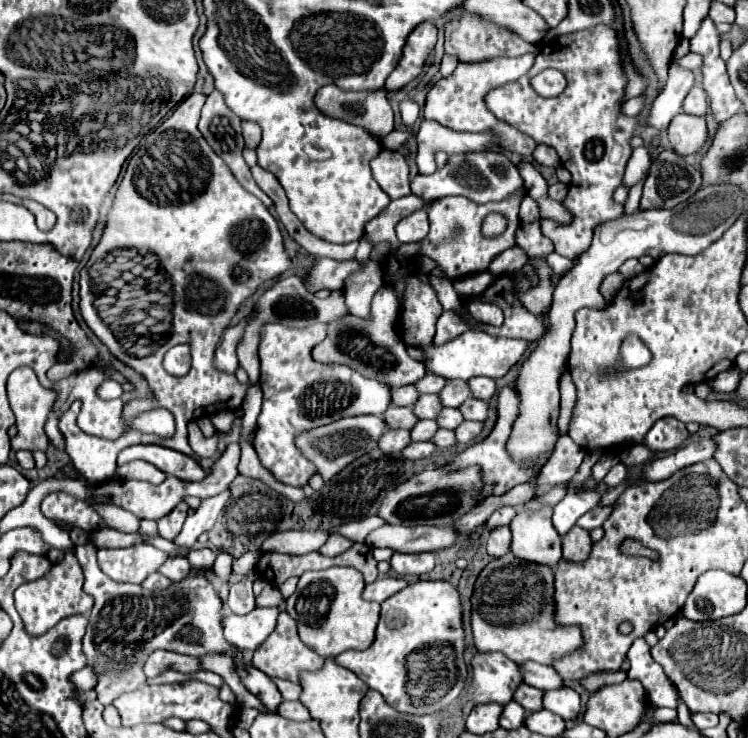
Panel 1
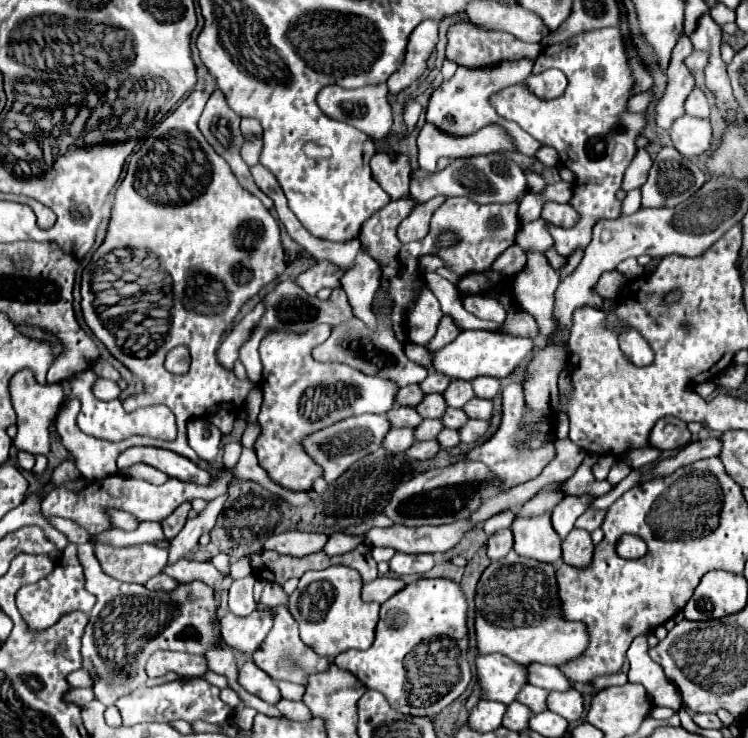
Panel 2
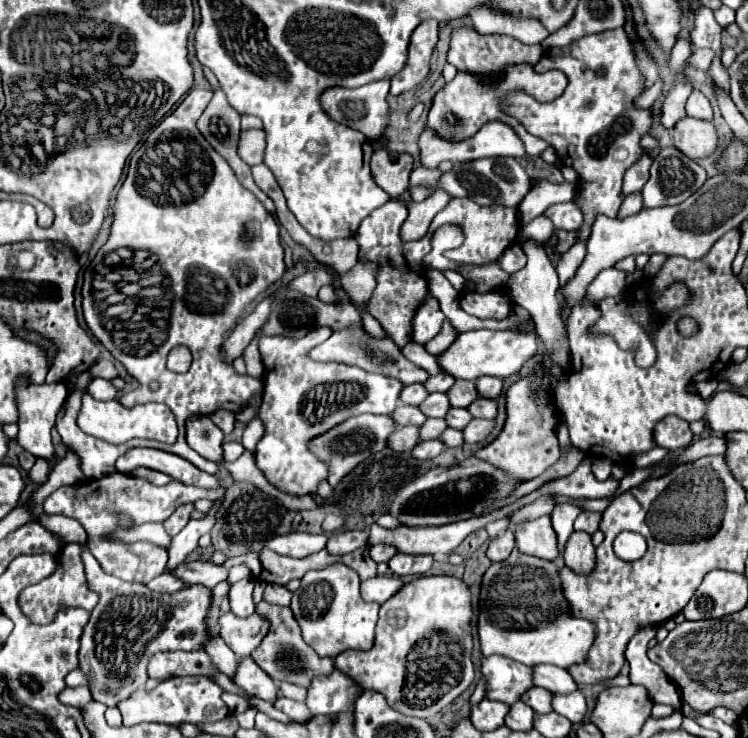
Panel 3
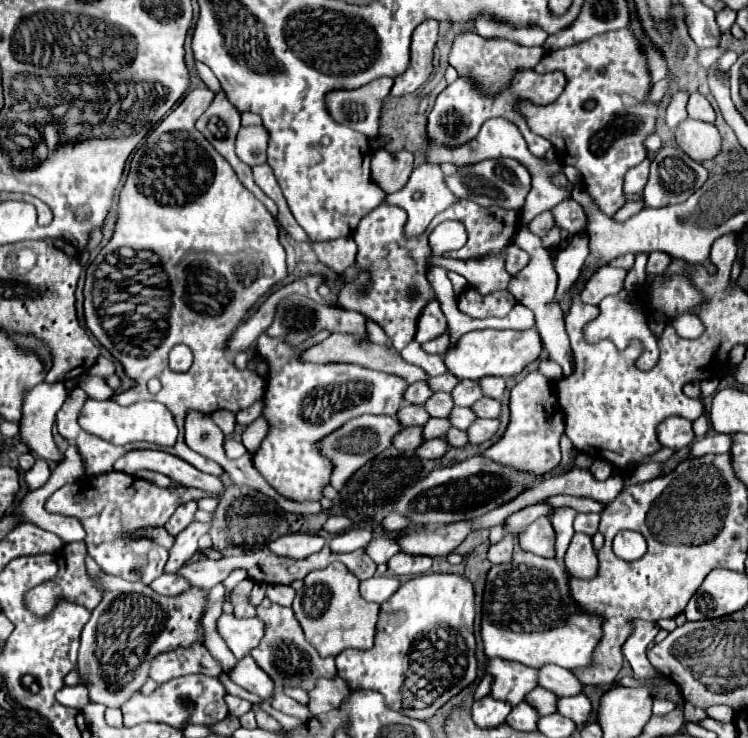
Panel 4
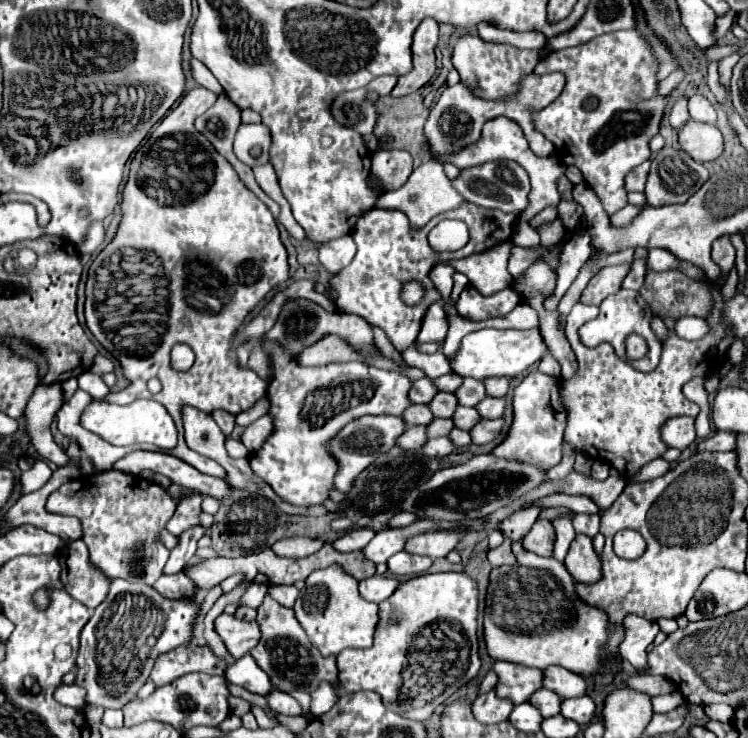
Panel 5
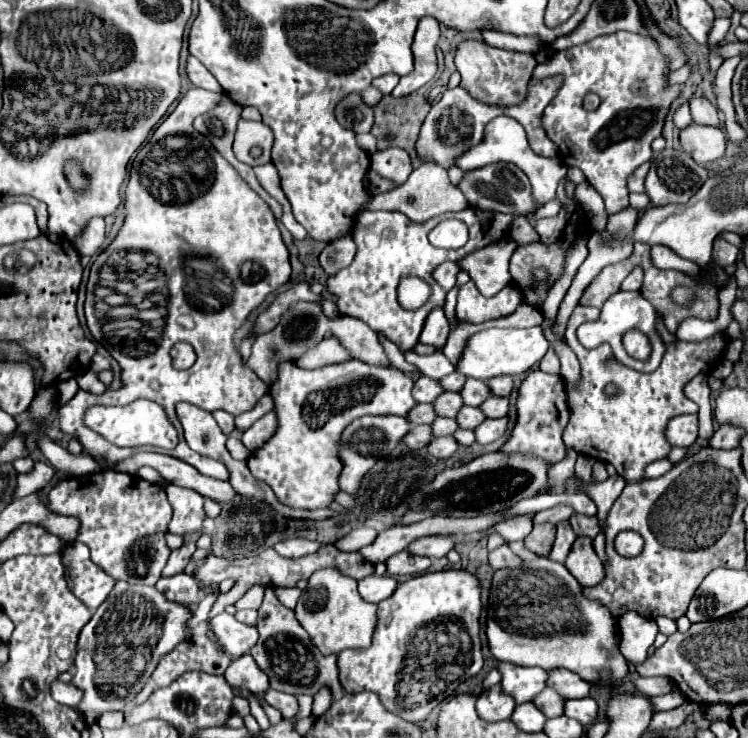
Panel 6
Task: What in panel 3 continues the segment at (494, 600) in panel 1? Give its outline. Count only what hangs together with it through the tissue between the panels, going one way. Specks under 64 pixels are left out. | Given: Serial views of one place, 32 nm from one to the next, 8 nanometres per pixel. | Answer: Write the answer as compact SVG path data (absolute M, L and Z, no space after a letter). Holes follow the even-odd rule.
M512 550L508 560L494 562L486 570L480 584L478 608L478 638L484 656L500 654L526 666L554 664L568 668L586 660L586 654L594 640L594 626L588 620L578 620L568 614L568 604L562 596L562 586L558 578L558 566L548 560L520 554L518 550Z

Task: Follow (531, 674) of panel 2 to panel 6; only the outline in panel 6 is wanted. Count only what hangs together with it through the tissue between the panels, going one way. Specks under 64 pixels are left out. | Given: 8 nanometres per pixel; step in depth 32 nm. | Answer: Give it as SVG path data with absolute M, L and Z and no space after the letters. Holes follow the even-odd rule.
M556 668L552 672L548 672L548 686L554 688L556 692L560 692L560 696L568 698L584 698L590 692L590 684L586 680L582 680L578 674L564 670L564 668Z

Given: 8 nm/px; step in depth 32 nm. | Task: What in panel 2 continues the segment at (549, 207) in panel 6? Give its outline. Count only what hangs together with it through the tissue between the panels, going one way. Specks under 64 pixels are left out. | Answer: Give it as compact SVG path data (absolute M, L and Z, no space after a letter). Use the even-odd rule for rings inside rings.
M538 218L534 222L522 224L516 234L516 244L522 246L524 250L532 250L532 252L540 252L540 254L544 254L548 248L552 248L554 242L552 242L550 234L546 232L546 220Z

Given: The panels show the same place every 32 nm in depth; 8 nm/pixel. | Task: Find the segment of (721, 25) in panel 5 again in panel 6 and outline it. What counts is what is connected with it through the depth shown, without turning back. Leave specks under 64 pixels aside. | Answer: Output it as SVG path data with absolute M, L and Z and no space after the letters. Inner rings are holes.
M716 18L716 22L714 22L714 26L712 26L712 34L710 34L710 46L712 44L720 44L722 40L724 40L724 36L726 36L726 32L730 30L730 18L728 20L724 20L724 18Z

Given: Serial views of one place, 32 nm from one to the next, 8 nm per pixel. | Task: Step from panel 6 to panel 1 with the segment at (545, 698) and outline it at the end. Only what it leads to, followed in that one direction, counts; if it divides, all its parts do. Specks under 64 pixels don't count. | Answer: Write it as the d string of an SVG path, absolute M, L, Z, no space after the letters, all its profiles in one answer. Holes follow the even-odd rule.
M520 684L520 688L516 688L514 700L516 700L520 706L524 706L524 710L528 710L528 712L542 710L542 690L532 688L532 686L528 686L528 684Z

